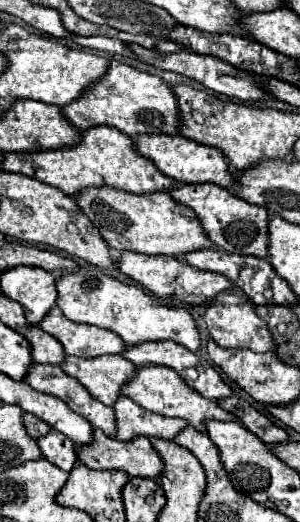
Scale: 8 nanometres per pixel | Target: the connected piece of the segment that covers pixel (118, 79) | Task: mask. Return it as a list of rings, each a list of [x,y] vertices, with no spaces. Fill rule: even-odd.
[[[111,60],[103,78],[99,78],[69,106],[63,106],[61,112],[73,126],[77,126],[77,130],[107,124],[131,138],[139,134],[175,134],[179,128],[179,108],[171,88],[159,76],[139,72],[117,60]]]

